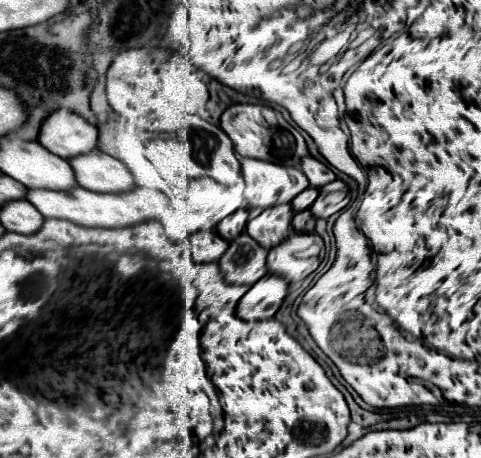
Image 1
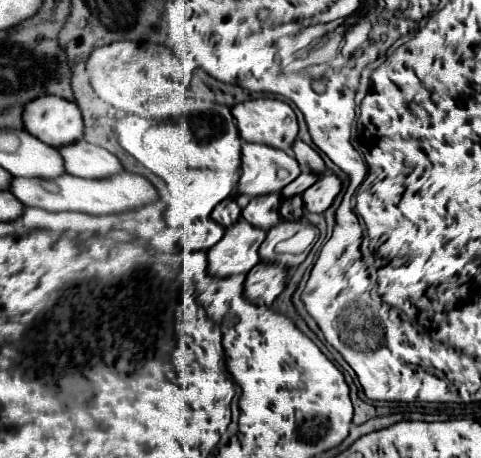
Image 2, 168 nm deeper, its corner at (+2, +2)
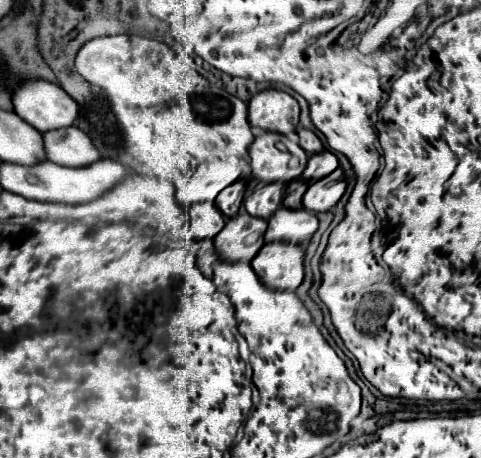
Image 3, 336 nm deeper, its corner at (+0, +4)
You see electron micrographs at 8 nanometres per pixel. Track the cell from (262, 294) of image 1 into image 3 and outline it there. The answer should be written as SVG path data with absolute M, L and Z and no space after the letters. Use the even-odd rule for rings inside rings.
M264 244L252 258L258 278L272 290L296 290L304 280L302 244Z

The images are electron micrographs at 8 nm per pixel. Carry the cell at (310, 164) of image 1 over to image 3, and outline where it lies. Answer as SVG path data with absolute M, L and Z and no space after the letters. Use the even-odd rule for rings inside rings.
M298 126L296 132L298 132L298 136L300 136L300 146L302 146L308 154L316 154L316 152L322 152L322 150L324 150L320 138L318 138L312 130Z

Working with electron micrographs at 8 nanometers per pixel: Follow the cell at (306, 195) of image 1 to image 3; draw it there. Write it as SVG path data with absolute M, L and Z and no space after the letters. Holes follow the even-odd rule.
M322 150L322 152L310 156L308 166L302 172L302 178L308 182L314 182L314 180L320 180L322 176L328 176L336 168L338 168L338 158L330 150Z

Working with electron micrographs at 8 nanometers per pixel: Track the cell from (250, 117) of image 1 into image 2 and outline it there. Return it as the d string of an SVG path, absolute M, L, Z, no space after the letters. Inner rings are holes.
M258 98L258 100L246 100L240 102L232 108L240 138L244 142L254 142L254 144L264 144L264 146L274 146L278 150L286 150L288 154L292 152L292 144L298 136L298 124L296 124L296 116L292 112L292 108L282 102L282 100L274 100L274 98Z

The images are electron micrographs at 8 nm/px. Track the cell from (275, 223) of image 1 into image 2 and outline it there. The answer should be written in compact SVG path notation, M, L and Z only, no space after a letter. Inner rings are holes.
M266 194L260 198L252 198L250 204L242 210L242 218L248 224L268 232L280 222L280 204L282 204L280 194Z

